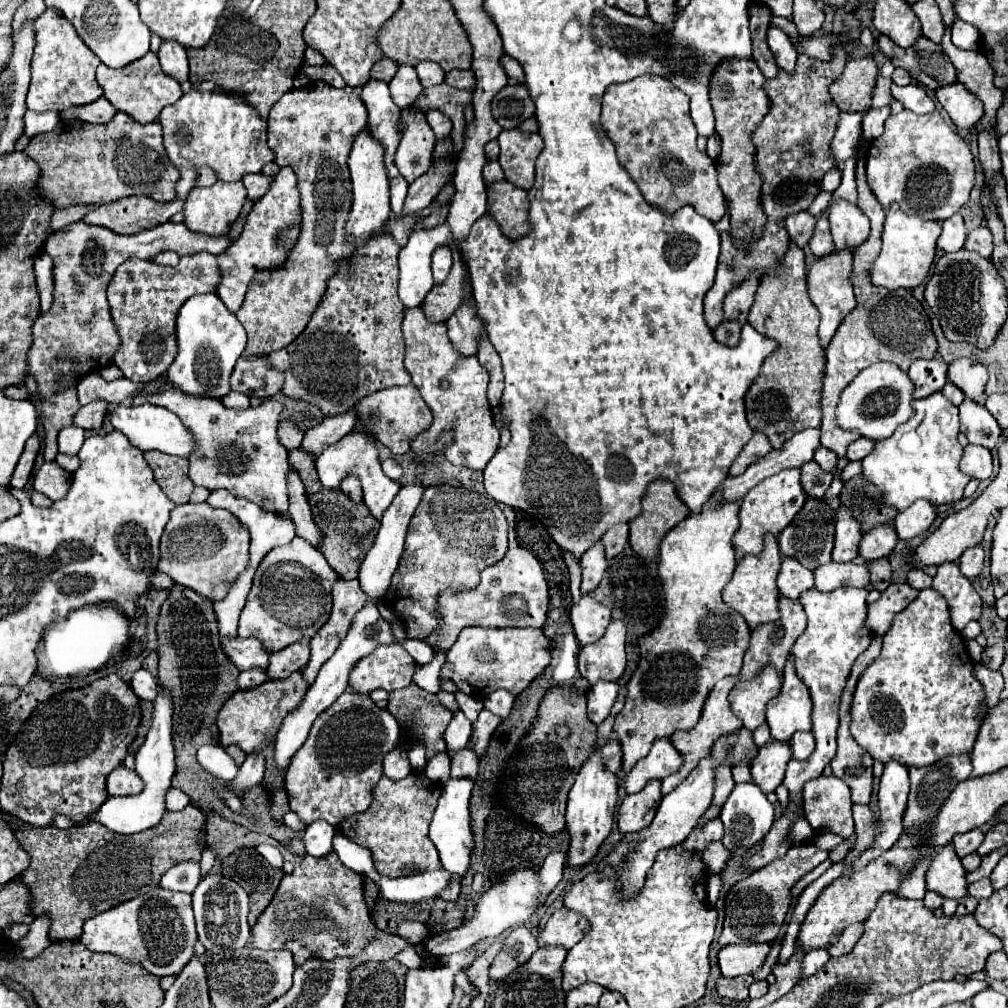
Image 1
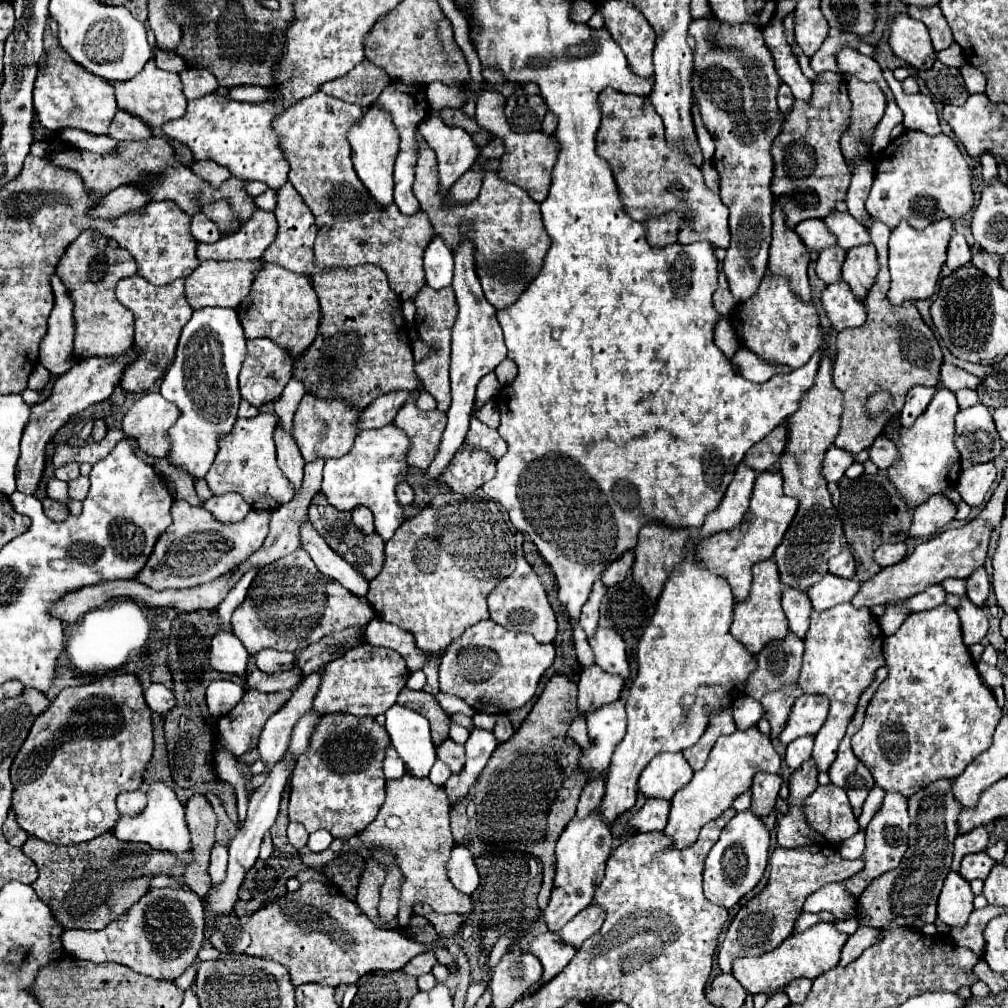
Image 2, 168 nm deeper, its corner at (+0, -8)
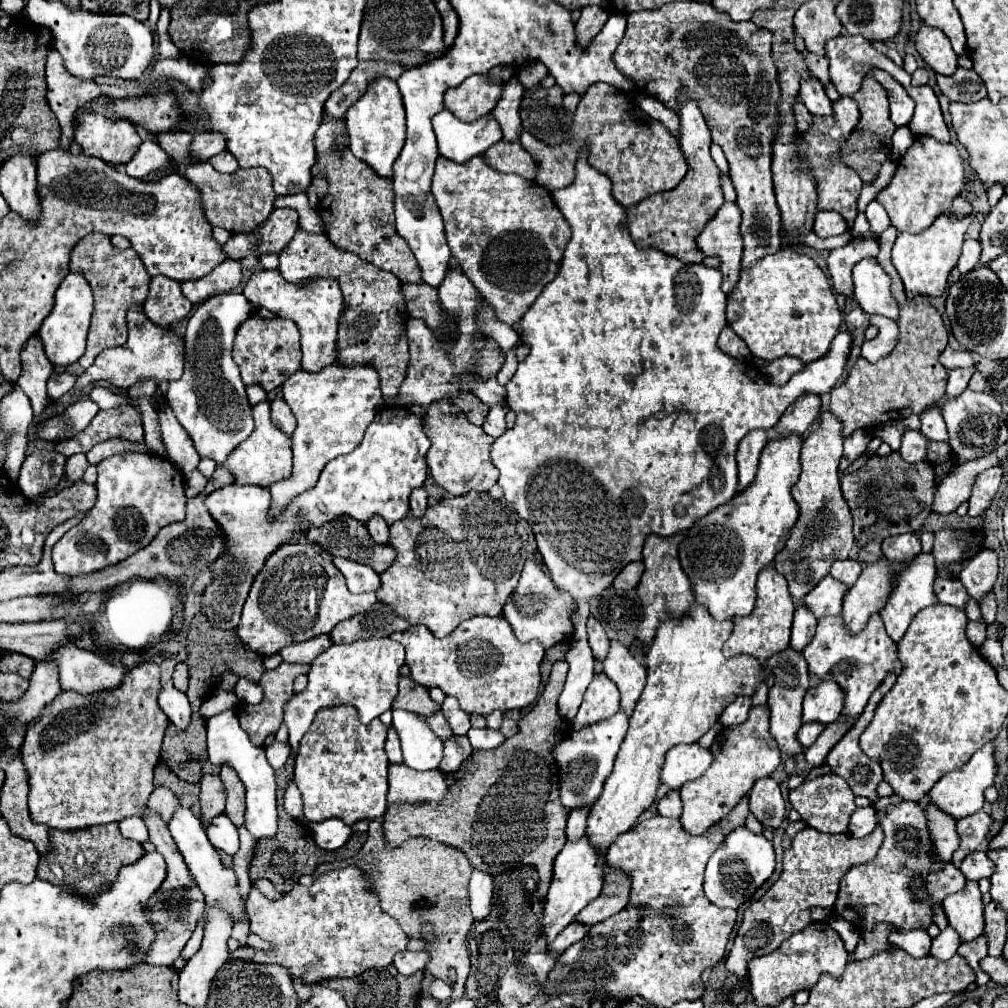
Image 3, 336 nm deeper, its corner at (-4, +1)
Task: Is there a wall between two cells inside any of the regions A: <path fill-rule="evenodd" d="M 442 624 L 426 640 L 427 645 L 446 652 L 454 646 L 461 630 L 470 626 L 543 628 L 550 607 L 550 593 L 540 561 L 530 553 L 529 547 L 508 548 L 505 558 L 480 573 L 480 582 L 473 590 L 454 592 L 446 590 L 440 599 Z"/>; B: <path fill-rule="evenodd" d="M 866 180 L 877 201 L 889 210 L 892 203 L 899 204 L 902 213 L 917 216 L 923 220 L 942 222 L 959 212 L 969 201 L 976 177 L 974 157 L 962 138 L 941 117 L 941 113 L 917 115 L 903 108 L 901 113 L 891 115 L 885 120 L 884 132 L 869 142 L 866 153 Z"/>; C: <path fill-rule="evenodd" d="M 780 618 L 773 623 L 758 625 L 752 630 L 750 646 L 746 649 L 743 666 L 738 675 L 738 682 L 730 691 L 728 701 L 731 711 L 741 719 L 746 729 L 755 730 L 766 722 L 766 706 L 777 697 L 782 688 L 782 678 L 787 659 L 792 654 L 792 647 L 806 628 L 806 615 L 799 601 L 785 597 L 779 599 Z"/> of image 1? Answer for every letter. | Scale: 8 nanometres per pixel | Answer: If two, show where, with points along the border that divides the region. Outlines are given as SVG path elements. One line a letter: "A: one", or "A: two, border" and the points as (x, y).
A: one
B: one
C: two, border (780, 676), (769, 663), (755, 677), (739, 679)

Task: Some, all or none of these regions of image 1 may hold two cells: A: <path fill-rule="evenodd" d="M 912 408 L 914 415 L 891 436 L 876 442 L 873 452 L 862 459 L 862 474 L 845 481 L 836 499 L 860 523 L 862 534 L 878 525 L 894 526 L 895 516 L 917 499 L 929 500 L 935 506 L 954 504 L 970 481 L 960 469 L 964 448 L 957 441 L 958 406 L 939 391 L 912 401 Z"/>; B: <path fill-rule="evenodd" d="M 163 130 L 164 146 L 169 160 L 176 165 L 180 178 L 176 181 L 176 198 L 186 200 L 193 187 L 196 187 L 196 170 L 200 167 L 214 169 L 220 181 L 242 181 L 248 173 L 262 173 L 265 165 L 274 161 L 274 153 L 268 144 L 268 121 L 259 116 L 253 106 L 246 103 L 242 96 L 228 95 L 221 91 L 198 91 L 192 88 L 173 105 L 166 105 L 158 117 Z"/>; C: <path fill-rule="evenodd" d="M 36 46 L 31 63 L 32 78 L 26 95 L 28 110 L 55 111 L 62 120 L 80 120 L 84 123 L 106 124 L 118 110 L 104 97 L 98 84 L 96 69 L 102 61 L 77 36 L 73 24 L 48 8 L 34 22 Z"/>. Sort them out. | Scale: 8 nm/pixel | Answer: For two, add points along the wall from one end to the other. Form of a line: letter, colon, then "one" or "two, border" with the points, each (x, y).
A: two, border (861, 474), (881, 491), (881, 499), (899, 512)
B: one
C: two, border (103, 96), (101, 95), (86, 104), (71, 106), (59, 112)

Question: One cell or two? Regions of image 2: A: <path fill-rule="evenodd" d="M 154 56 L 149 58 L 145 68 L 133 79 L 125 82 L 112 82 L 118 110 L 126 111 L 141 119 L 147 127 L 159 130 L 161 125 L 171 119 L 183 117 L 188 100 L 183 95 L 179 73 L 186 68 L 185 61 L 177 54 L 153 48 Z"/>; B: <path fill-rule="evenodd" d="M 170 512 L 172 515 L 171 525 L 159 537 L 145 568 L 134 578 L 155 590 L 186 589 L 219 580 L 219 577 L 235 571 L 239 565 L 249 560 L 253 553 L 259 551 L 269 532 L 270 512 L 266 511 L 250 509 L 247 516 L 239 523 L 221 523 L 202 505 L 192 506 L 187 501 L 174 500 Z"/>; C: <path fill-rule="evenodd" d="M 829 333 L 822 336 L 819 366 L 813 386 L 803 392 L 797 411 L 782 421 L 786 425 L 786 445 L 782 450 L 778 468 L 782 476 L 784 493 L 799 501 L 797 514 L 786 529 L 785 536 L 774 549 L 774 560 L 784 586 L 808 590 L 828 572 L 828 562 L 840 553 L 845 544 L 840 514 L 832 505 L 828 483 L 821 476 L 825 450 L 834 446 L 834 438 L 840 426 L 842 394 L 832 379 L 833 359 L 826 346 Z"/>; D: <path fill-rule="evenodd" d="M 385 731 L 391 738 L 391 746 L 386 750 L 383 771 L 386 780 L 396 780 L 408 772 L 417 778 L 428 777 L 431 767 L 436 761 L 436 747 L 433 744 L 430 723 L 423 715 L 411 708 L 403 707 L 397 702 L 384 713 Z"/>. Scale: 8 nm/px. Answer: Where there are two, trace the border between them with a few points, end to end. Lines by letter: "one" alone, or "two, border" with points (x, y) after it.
A: two, border (154, 56), (153, 61), (160, 68), (171, 70), (178, 74)
B: one
C: one
D: two, border (391, 746), (400, 758), (408, 771)

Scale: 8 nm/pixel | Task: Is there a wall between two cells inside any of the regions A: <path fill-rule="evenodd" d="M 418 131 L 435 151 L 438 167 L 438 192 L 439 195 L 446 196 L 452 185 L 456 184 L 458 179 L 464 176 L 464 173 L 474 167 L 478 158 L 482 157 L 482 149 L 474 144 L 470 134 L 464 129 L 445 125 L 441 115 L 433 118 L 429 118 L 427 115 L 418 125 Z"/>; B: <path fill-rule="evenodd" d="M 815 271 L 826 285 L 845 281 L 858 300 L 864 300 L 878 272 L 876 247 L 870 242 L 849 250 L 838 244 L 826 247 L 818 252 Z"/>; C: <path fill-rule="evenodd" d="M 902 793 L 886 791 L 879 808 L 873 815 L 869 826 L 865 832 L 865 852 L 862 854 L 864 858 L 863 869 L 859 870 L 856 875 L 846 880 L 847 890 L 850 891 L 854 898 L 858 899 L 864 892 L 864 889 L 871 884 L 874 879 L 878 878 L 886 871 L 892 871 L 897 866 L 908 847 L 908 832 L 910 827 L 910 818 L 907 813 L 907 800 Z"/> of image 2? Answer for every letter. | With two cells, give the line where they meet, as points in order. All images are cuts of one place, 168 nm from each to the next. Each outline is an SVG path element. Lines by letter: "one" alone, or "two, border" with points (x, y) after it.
A: one
B: two, border (847, 250), (841, 261), (842, 279)
C: one

